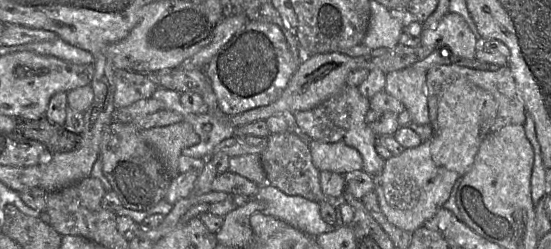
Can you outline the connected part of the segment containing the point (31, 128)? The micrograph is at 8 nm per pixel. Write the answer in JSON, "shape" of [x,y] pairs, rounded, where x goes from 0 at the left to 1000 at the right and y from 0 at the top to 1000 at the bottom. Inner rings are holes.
{"shape":[[[82,466],[69,478],[29,478],[29,526],[45,554],[73,570],[87,622],[127,610],[145,574],[147,542],[123,526],[114,502],[94,494]]]}

